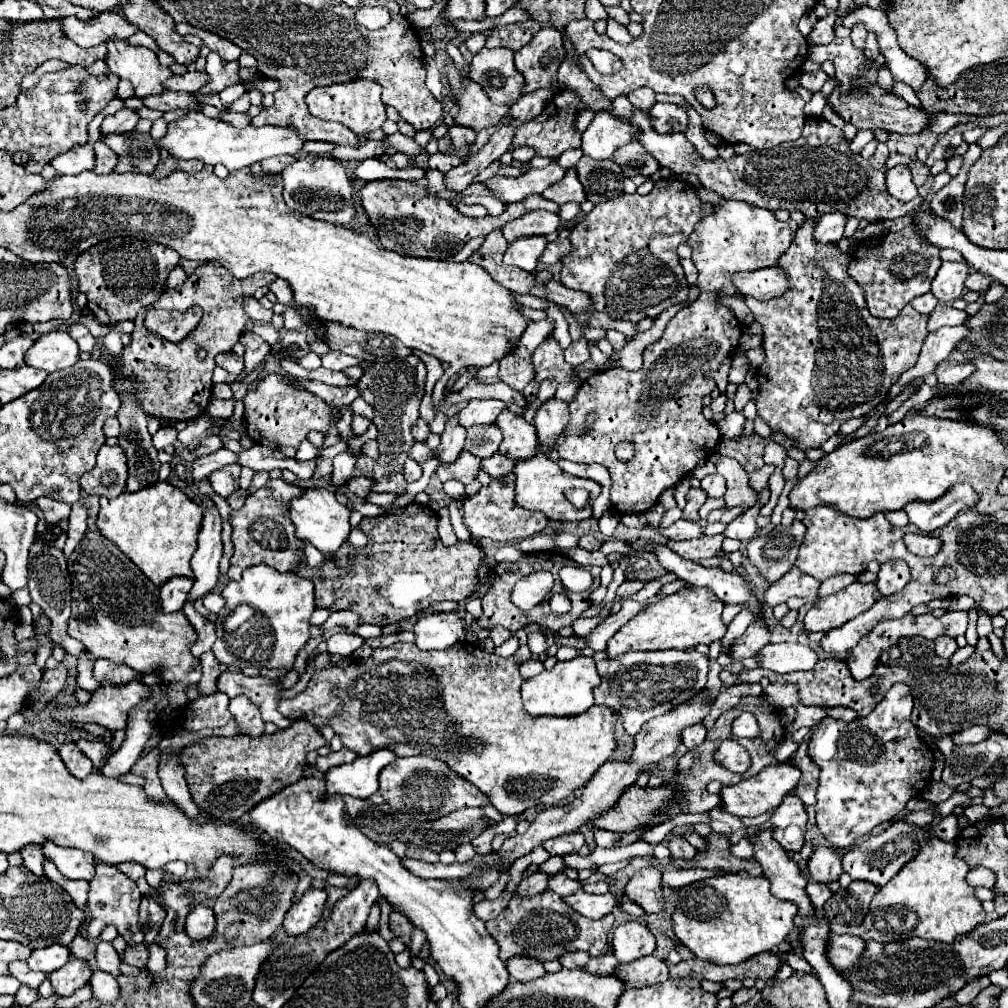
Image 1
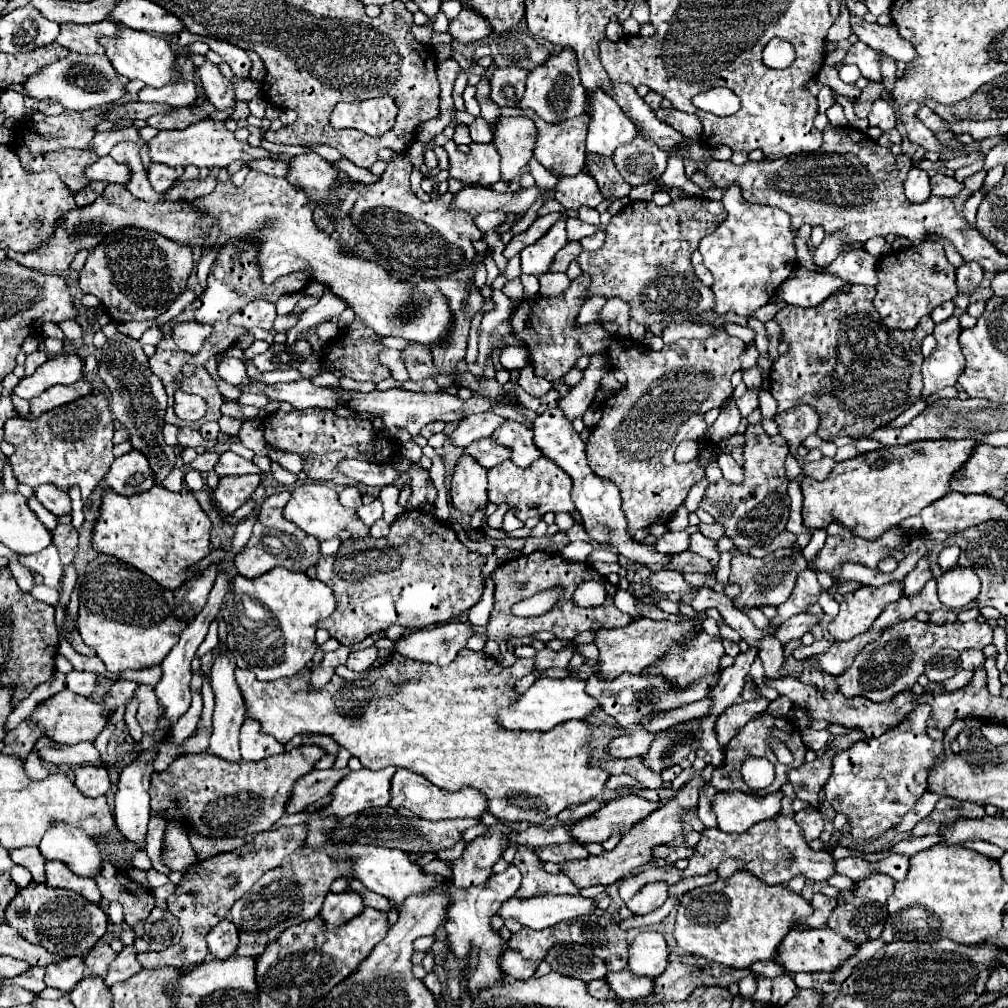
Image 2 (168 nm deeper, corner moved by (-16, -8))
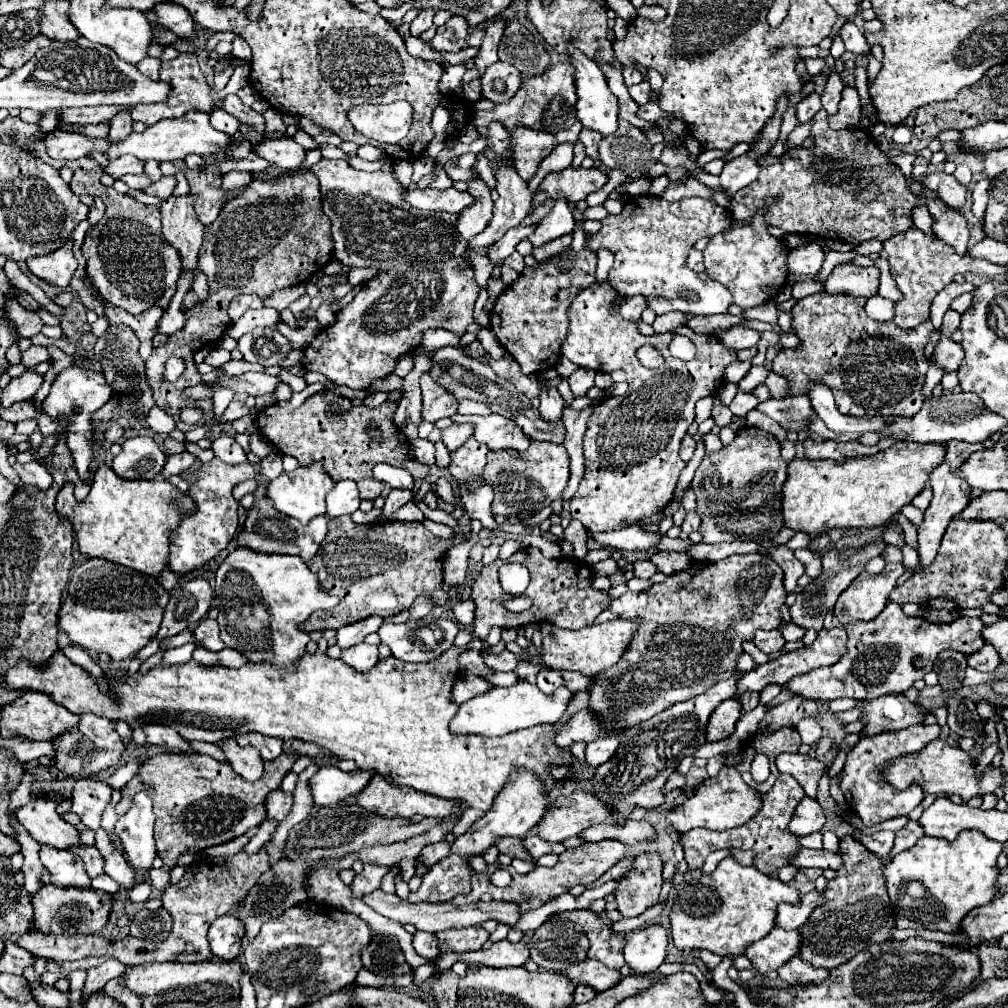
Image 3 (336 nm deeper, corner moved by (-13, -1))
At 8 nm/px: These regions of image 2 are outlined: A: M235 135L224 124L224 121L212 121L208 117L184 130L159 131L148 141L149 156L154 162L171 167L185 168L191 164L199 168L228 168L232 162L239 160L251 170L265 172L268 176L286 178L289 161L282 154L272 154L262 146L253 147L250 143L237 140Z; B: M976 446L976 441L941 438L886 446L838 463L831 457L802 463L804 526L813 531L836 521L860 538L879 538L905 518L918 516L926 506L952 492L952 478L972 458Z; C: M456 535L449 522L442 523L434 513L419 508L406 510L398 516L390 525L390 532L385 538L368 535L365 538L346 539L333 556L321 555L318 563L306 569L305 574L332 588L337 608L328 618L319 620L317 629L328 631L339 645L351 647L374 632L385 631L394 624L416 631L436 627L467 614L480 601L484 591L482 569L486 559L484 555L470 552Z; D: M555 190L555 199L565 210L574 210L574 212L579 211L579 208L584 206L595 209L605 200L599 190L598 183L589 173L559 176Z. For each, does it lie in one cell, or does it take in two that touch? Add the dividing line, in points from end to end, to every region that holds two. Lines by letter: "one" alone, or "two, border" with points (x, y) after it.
A: two, border (285, 158), (255, 159), (248, 166)
B: two, border (837, 463), (823, 480), (806, 476), (801, 478)
C: one
D: one

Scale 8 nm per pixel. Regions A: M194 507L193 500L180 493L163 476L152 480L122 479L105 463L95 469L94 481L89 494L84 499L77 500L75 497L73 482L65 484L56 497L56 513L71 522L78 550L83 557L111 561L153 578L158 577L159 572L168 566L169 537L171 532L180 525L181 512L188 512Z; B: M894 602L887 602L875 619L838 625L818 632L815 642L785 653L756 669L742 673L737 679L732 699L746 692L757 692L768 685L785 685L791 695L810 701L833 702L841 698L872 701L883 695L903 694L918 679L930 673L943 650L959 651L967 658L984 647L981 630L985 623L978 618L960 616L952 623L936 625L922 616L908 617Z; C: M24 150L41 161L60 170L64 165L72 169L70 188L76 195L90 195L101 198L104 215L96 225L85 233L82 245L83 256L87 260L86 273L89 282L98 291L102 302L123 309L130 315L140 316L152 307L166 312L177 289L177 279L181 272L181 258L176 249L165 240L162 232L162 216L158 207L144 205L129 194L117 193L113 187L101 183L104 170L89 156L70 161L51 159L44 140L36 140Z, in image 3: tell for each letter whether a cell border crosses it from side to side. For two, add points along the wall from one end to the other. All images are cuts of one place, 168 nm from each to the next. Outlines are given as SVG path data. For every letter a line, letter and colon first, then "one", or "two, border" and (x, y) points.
A: one
B: two, border (843, 625), (846, 633), (845, 652), (833, 664), (818, 666), (797, 674), (785, 685)
C: one

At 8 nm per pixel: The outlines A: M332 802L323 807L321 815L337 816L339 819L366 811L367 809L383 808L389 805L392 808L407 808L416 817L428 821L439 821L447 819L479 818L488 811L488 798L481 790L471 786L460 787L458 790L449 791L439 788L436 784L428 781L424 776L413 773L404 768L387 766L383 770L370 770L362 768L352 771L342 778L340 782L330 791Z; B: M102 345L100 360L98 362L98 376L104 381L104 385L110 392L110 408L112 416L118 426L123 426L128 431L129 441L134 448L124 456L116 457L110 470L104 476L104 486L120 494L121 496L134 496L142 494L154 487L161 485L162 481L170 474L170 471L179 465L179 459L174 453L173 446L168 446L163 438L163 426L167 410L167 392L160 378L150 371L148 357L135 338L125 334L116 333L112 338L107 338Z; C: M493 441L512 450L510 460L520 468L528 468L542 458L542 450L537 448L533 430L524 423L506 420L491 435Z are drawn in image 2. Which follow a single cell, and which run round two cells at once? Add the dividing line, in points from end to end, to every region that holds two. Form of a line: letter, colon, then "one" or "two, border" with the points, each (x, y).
A: two, border (397, 769), (390, 780), (389, 804)
B: two, border (134, 449), (137, 449), (146, 458), (155, 484)
C: one

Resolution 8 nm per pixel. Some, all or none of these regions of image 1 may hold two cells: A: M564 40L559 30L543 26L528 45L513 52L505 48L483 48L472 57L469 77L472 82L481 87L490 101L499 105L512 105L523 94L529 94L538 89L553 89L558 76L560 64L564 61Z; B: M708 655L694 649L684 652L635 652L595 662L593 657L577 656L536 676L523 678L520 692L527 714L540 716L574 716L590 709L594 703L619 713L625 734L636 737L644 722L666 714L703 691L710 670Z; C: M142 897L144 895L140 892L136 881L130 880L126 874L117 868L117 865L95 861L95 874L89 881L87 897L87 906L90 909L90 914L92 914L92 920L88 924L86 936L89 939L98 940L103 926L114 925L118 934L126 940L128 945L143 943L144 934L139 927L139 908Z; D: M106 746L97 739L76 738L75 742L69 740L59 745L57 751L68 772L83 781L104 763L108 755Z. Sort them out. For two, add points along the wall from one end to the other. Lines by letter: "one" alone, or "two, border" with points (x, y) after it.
A: two, border (514, 53), (515, 70), (523, 78), (520, 90), (522, 94)
B: two, border (595, 662), (595, 669), (600, 681), (592, 690), (595, 702)
C: one
D: two, border (75, 742), (75, 745), (93, 763), (96, 769)

